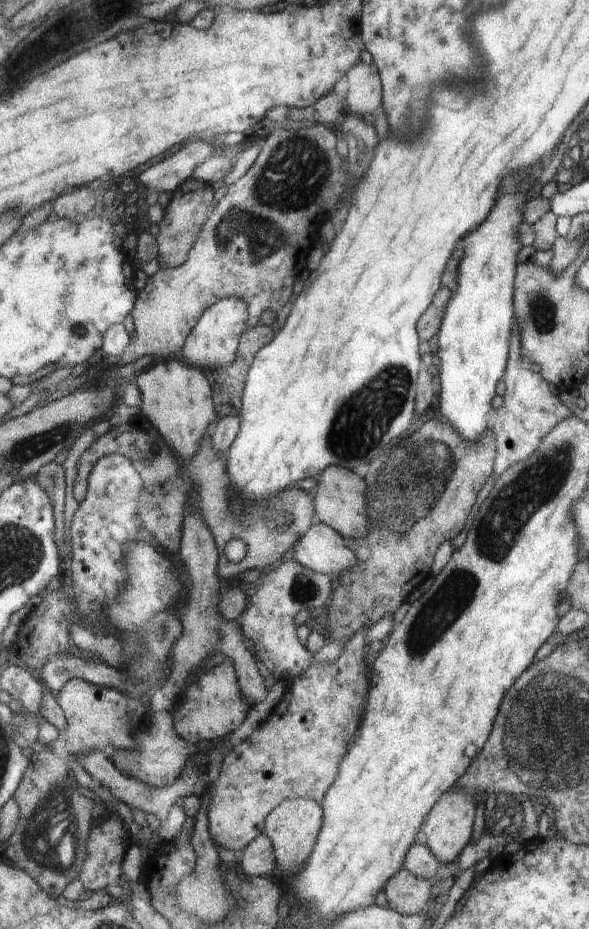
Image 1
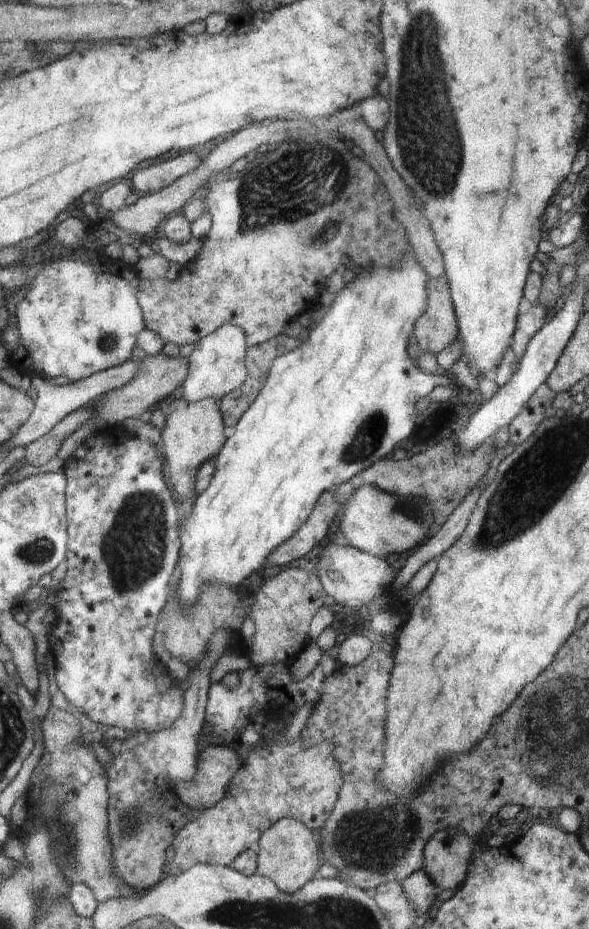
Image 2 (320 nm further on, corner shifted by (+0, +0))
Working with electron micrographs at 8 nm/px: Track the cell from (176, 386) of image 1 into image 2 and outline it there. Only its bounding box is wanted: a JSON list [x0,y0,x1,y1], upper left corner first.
[161,398,227,500]

